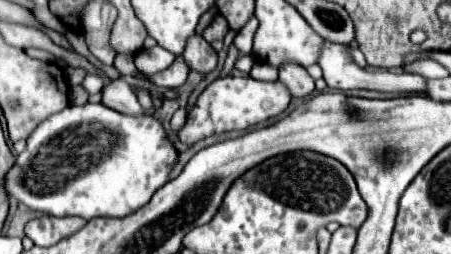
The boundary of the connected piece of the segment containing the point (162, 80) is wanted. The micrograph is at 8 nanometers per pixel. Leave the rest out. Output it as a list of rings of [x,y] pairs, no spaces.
[[[177,56],[175,62],[167,70],[151,76],[151,82],[161,88],[179,88],[185,84],[187,74],[189,74],[189,66],[185,64],[185,60],[181,56]]]

